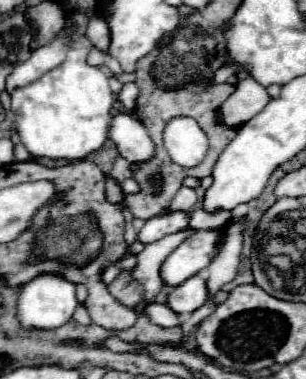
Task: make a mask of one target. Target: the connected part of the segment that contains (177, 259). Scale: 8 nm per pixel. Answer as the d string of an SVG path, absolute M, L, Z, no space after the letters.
M206 229L188 237L162 265L162 279L168 285L180 285L210 265L224 239L222 229Z

